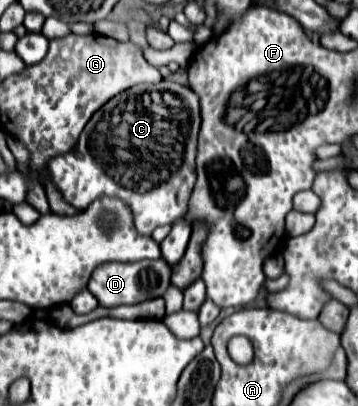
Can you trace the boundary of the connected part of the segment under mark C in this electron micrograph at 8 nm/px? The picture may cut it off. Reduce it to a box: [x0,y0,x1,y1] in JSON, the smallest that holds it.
[48,81,200,235]

